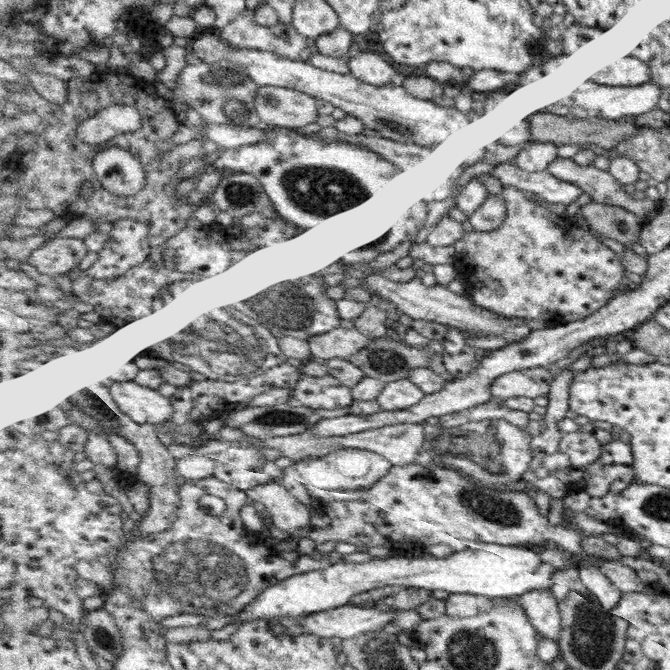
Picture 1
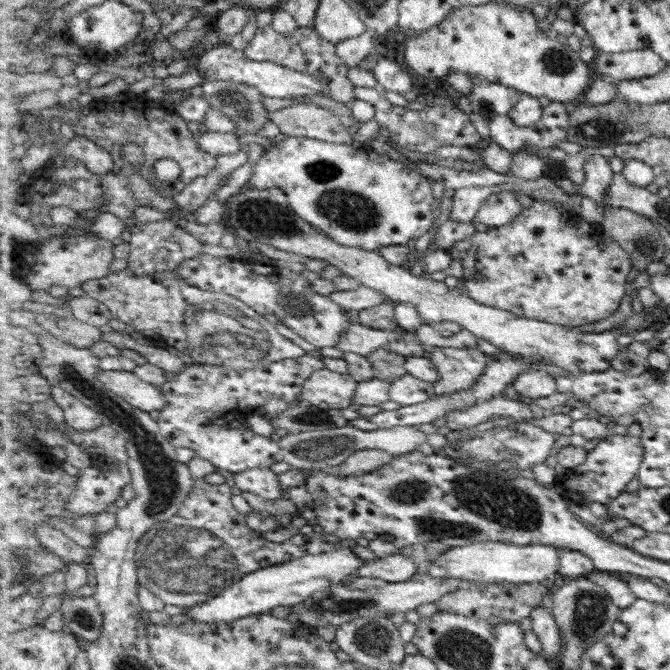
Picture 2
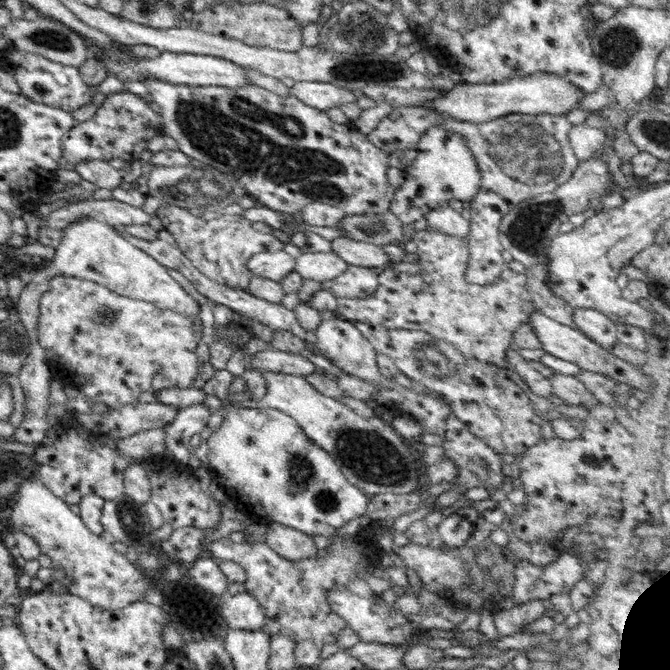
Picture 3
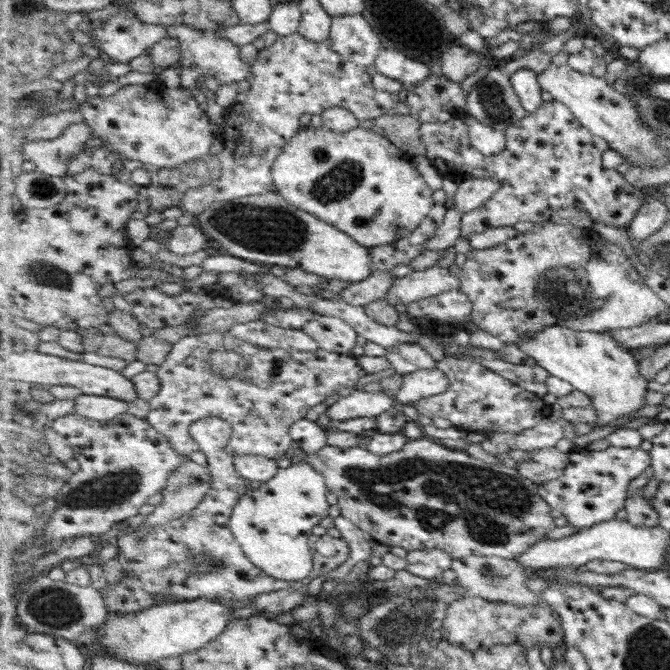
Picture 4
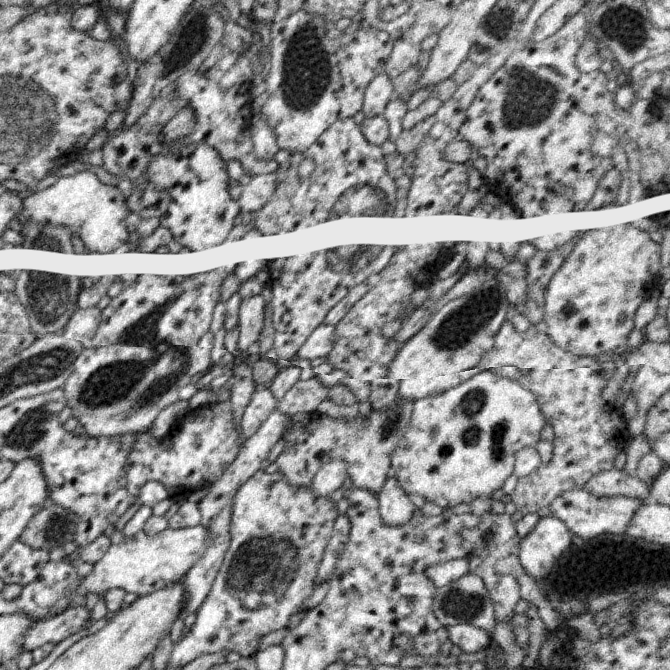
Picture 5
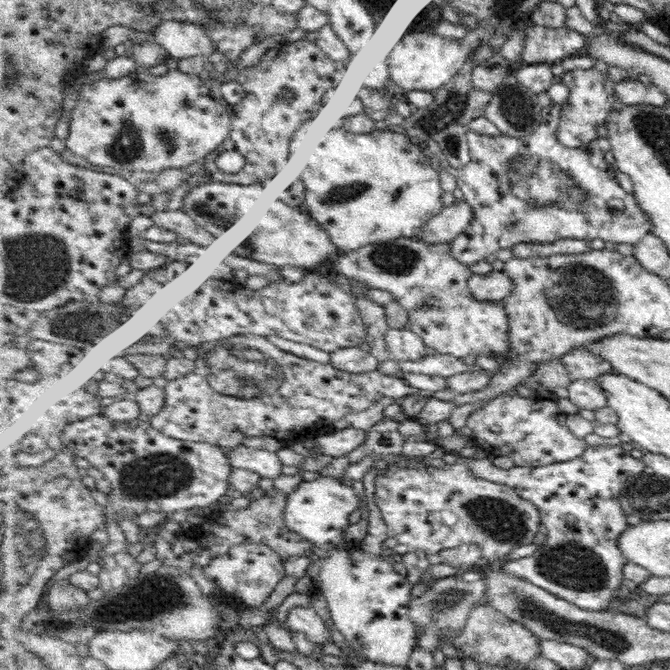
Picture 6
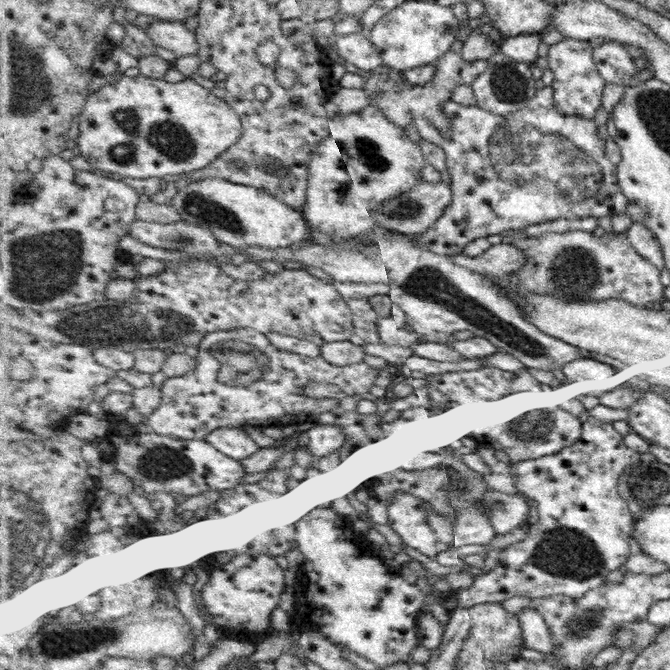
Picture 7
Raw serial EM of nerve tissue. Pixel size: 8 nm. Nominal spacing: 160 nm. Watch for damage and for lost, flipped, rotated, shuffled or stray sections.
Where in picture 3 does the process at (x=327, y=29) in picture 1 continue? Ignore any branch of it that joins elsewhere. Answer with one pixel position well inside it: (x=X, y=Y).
(x=247, y=647)

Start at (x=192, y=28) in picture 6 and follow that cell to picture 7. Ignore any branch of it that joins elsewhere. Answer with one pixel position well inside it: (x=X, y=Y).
(x=175, y=37)

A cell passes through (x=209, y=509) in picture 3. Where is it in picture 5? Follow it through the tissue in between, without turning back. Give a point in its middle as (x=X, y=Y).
(x=377, y=590)

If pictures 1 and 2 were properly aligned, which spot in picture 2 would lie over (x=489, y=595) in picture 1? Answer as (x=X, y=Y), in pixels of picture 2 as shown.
(x=474, y=582)

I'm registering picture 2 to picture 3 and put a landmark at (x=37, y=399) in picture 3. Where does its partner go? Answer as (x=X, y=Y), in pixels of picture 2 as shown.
(x=608, y=199)

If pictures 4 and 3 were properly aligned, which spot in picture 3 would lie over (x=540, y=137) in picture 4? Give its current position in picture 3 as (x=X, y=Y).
(x=87, y=476)

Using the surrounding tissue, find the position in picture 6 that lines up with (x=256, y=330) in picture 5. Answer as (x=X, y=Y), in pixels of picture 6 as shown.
(x=371, y=415)

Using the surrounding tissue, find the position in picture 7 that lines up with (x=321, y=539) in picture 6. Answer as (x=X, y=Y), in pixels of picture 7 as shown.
(x=320, y=552)

